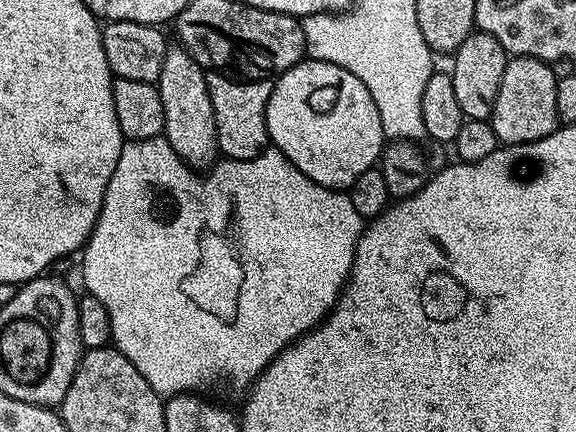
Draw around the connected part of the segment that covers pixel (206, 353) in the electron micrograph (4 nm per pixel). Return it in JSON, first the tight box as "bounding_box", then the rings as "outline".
{"bounding_box":[82,135,358,398],"outline":[[[163,135],[125,143],[122,155],[118,155],[118,167],[114,167],[114,175],[110,175],[102,211],[98,215],[94,231],[82,250],[84,285],[88,288],[85,290],[96,297],[110,315],[111,344],[122,355],[126,355],[126,359],[130,359],[130,363],[138,367],[142,379],[146,379],[146,383],[150,383],[150,387],[154,387],[154,391],[165,398],[192,395],[197,391],[204,391],[200,389],[218,384],[219,381],[232,380],[244,385],[243,387],[251,386],[285,346],[303,336],[328,315],[345,288],[348,274],[352,272],[358,236],[358,218],[354,203],[350,199],[324,201],[324,197],[326,190],[314,183],[314,179],[302,175],[302,171],[298,171],[298,167],[294,167],[294,163],[290,163],[290,159],[286,159],[286,155],[282,155],[275,147],[265,148],[254,159],[217,160],[201,175],[177,155]]]}

